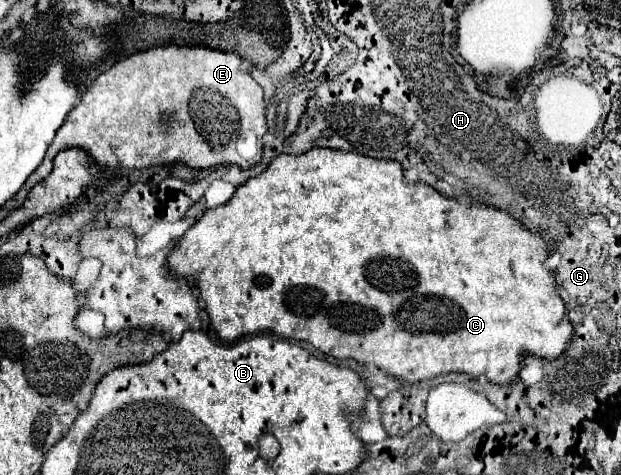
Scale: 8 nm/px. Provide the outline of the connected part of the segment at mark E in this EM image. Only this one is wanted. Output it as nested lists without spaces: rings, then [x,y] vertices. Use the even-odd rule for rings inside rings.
[[[185,46],[151,48],[115,62],[93,80],[81,102],[67,114],[45,154],[43,164],[27,178],[27,184],[37,184],[43,180],[53,168],[55,154],[67,148],[81,148],[103,170],[145,170],[155,164],[187,164],[191,168],[237,164],[247,170],[261,160],[261,138],[265,132],[263,90],[249,76],[249,64],[245,64],[245,60],[237,54]]]

